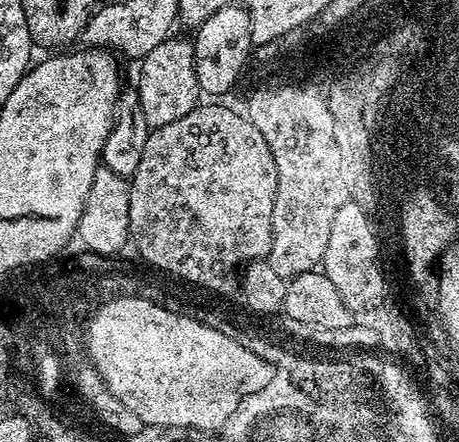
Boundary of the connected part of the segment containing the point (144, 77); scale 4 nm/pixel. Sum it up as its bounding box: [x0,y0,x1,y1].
[138,37,200,127]

